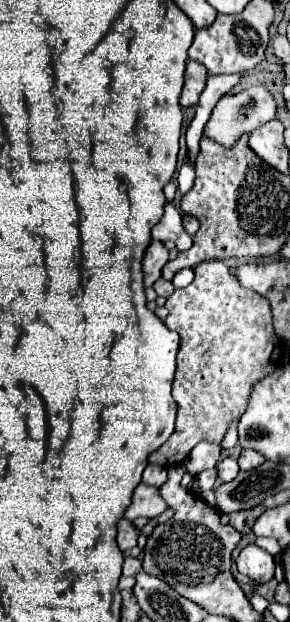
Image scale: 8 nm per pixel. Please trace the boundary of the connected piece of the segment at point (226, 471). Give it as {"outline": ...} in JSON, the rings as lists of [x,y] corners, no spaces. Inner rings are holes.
{"outline":[[[224,457],[224,459],[218,463],[218,481],[222,481],[222,483],[232,481],[232,479],[236,479],[238,473],[240,473],[240,467],[238,467],[236,459]]]}

